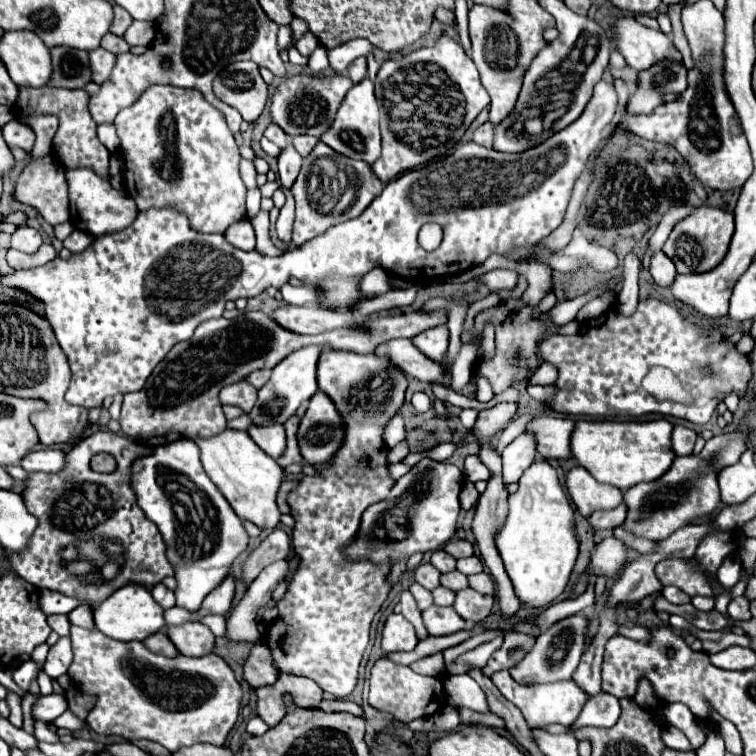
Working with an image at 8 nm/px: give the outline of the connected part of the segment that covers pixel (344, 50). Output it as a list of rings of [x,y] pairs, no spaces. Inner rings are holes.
[[[353,39],[349,43],[343,43],[343,45],[337,45],[333,49],[327,49],[327,55],[329,55],[329,63],[333,65],[333,71],[337,75],[345,75],[349,65],[359,55],[367,55],[367,53],[373,53],[373,51],[379,51],[379,49],[377,47],[369,47],[367,49],[367,41],[365,39]]]

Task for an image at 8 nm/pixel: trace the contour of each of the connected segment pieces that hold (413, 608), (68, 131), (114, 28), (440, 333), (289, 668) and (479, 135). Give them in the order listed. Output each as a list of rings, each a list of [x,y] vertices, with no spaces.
[[[403,591],[403,593],[401,593],[401,607],[403,607],[401,615],[403,615],[409,623],[413,623],[413,627],[415,627],[415,631],[417,631],[417,639],[419,639],[419,641],[421,641],[421,639],[427,639],[429,633],[425,631],[425,625],[423,625],[423,619],[421,619],[421,611],[419,611],[419,607],[417,607],[417,603],[415,603],[415,599],[413,599],[413,595],[411,595],[409,591]]]
[[[19,87],[17,103],[13,103],[11,111],[15,117],[33,117],[33,115],[57,115],[59,129],[53,137],[53,149],[57,161],[65,169],[91,169],[103,175],[103,179],[111,179],[109,175],[109,157],[111,153],[97,137],[97,123],[89,113],[91,95],[85,89],[55,89],[55,87]]]
[[[115,5],[115,19],[113,19],[113,25],[111,25],[111,33],[121,37],[131,23],[133,23],[133,17],[123,7]]]
[[[445,325],[439,327],[431,327],[419,335],[415,335],[411,339],[411,343],[419,349],[425,351],[425,355],[429,355],[429,359],[437,359],[437,363],[443,361],[445,353],[447,353],[447,343],[449,343],[449,331]]]
[[[323,351],[317,363],[317,383],[319,389],[335,401],[339,413],[345,419],[345,445],[341,451],[337,451],[329,469],[321,469],[319,477],[303,477],[299,487],[289,493],[287,503],[291,505],[291,515],[295,517],[291,543],[295,553],[301,557],[301,567],[289,579],[289,587],[283,599],[277,601],[279,617],[269,625],[265,643],[273,653],[273,665],[277,671],[311,677],[321,685],[323,691],[341,699],[347,697],[357,683],[361,655],[369,643],[369,625],[391,589],[387,583],[387,573],[391,567],[377,567],[369,561],[349,563],[339,553],[339,549],[355,537],[365,507],[385,499],[389,487],[395,483],[387,473],[387,447],[381,439],[381,431],[391,415],[401,409],[407,379],[403,371],[393,367],[387,359],[379,359],[375,355],[357,355],[349,351]]]
[[[487,121],[473,133],[473,141],[483,147],[493,147],[493,135],[495,135],[495,125]]]

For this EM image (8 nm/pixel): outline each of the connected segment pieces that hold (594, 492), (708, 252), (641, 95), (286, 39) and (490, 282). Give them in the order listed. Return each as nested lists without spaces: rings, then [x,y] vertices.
[[[573,467],[567,473],[567,491],[583,517],[589,517],[593,511],[609,511],[623,503],[621,489],[599,483],[583,467]]]
[[[701,205],[689,217],[679,221],[671,231],[667,243],[663,245],[663,253],[675,263],[679,273],[705,273],[721,263],[721,259],[729,251],[729,243],[735,231],[733,215],[721,211],[717,207]]]
[[[661,61],[649,67],[649,71],[639,71],[637,91],[629,101],[627,115],[651,115],[655,107],[663,105],[665,93],[681,93],[687,87],[685,65],[681,61]]]
[[[281,26],[278,32],[278,48],[280,57],[283,62],[288,62],[288,49],[291,44],[291,28],[288,26]]]
[[[493,269],[489,273],[483,273],[477,277],[477,283],[489,287],[491,291],[499,291],[499,289],[513,289],[517,285],[517,273],[509,271],[509,269]]]

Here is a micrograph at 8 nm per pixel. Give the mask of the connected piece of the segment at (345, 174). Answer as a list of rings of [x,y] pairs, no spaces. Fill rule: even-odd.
[[[319,143],[311,155],[303,159],[303,167],[299,177],[295,179],[291,193],[295,197],[295,225],[293,225],[293,245],[301,245],[307,239],[323,233],[331,225],[349,221],[365,211],[365,207],[383,191],[381,179],[373,173],[371,165],[365,161],[355,161],[343,155],[337,155],[329,145]],[[345,193],[345,213],[337,209],[339,199]]]

